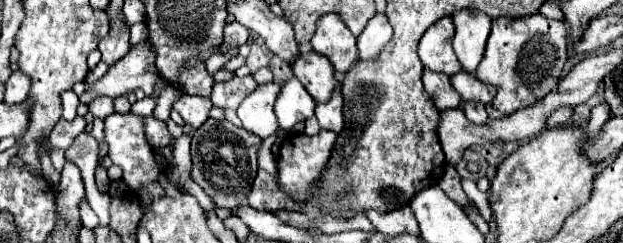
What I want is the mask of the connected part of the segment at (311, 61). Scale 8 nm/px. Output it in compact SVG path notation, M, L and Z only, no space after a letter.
M316 51L300 53L296 55L290 67L298 77L298 81L306 87L306 91L316 99L316 103L328 101L332 89L336 87L336 79L332 63L326 57L322 57Z

